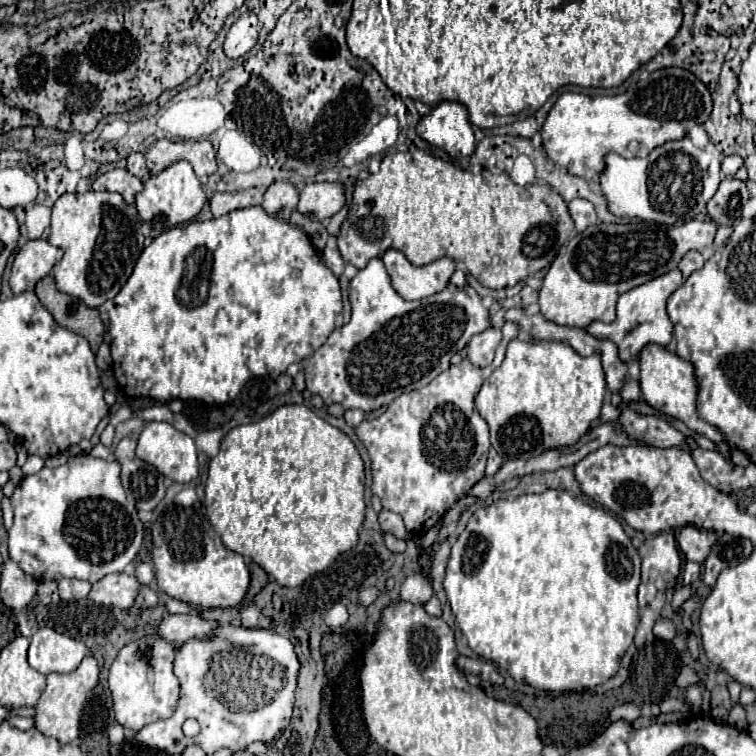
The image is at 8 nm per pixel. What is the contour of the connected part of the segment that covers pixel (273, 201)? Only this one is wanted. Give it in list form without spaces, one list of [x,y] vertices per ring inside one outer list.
[[[273,182],[267,188],[265,200],[261,206],[267,214],[273,214],[273,216],[279,216],[279,218],[289,221],[293,210],[297,208],[297,198],[299,198],[299,192],[293,184]]]

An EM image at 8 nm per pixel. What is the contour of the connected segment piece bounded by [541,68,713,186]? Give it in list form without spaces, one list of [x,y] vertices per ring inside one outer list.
[[[661,68],[651,72],[647,80],[641,80],[635,90],[617,96],[591,98],[571,91],[559,96],[541,128],[543,148],[555,164],[565,166],[569,174],[581,176],[595,186],[605,168],[605,154],[615,152],[627,158],[645,158],[657,146],[685,138],[693,126],[709,118],[711,110],[711,92],[693,72],[685,68]]]

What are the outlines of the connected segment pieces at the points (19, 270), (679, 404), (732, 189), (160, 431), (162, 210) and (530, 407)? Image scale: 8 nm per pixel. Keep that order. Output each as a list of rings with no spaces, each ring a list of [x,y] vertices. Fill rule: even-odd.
[[[29,240],[15,256],[9,286],[13,294],[25,292],[29,286],[45,278],[55,262],[63,258],[63,250],[51,246],[47,240]]]
[[[647,344],[641,354],[639,354],[639,368],[641,368],[641,376],[639,376],[639,386],[641,386],[641,394],[645,398],[647,404],[651,404],[653,408],[681,420],[691,432],[697,432],[713,442],[723,442],[723,434],[707,424],[705,420],[701,420],[697,416],[695,410],[695,398],[697,398],[697,382],[695,382],[695,374],[693,374],[693,366],[689,362],[685,362],[683,358],[679,358],[677,354],[669,352],[665,346],[659,344]]]
[[[729,178],[719,184],[719,190],[709,200],[707,210],[709,216],[721,226],[733,226],[741,216],[741,206],[749,200],[749,192],[745,182]]]
[[[147,422],[139,442],[137,442],[137,456],[145,462],[149,462],[151,466],[155,466],[163,476],[171,478],[173,482],[191,482],[197,478],[199,474],[199,462],[197,462],[197,448],[193,438],[189,438],[187,434],[179,432],[175,426],[171,426],[169,422]]]
[[[179,160],[173,166],[169,166],[167,170],[163,170],[161,174],[151,176],[145,182],[143,192],[137,194],[135,204],[137,204],[139,216],[143,222],[147,222],[155,232],[165,232],[169,228],[181,226],[181,224],[189,222],[191,218],[195,218],[201,212],[205,202],[207,202],[205,190],[201,186],[199,178],[195,176],[191,164],[187,160]]]
[[[515,338],[507,346],[503,364],[493,370],[489,380],[479,390],[475,408],[487,420],[491,430],[491,446],[501,458],[535,458],[545,450],[557,450],[557,446],[573,446],[573,442],[577,442],[577,438],[589,430],[591,422],[599,418],[605,392],[605,372],[599,354],[579,356],[565,342],[531,342],[525,338]]]

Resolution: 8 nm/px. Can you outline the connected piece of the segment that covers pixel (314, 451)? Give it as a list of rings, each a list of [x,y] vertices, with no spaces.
[[[285,404],[277,410],[273,410],[269,416],[265,416],[259,422],[251,422],[251,424],[233,428],[223,438],[219,454],[211,458],[209,478],[207,478],[207,484],[205,484],[205,506],[207,506],[209,522],[215,528],[215,532],[221,536],[223,544],[233,552],[239,552],[241,556],[251,558],[271,578],[275,578],[275,582],[281,584],[281,586],[299,586],[299,584],[303,584],[309,576],[327,570],[337,560],[339,554],[351,550],[357,544],[359,528],[361,528],[363,518],[365,518],[365,498],[363,496],[365,496],[365,464],[363,464],[355,444],[351,442],[351,438],[345,432],[341,432],[339,428],[335,428],[329,422],[325,422],[323,418],[319,418],[307,406],[299,406],[299,404]]]

